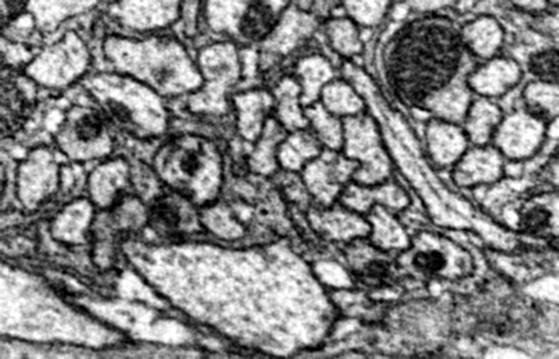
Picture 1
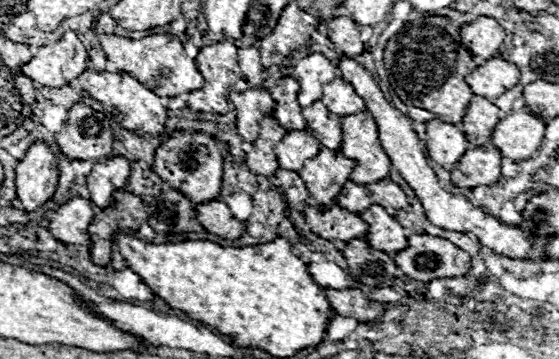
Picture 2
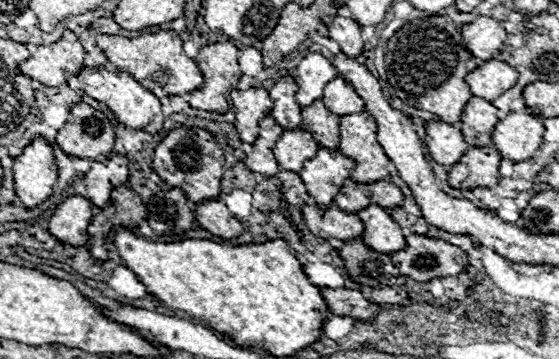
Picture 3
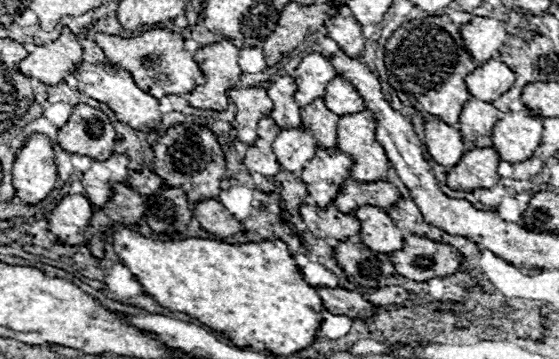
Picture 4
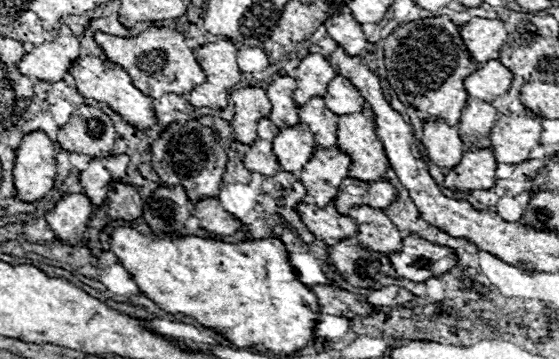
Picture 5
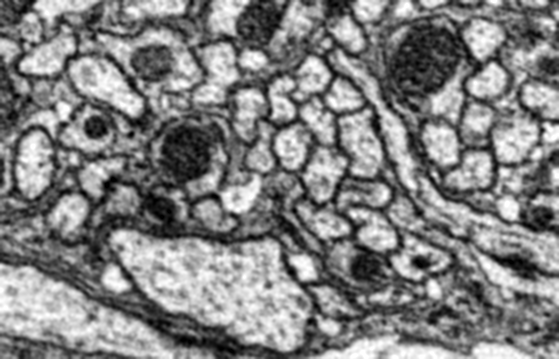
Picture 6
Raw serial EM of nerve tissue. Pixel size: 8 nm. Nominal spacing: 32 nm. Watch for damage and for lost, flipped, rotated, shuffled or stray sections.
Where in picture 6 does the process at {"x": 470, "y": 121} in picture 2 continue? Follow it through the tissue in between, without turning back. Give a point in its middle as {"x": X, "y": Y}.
{"x": 478, "y": 118}

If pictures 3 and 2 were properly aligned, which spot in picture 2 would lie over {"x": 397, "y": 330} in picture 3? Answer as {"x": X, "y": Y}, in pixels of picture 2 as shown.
{"x": 397, "y": 330}

